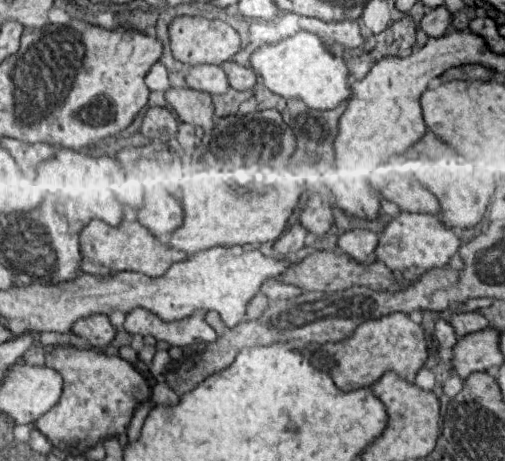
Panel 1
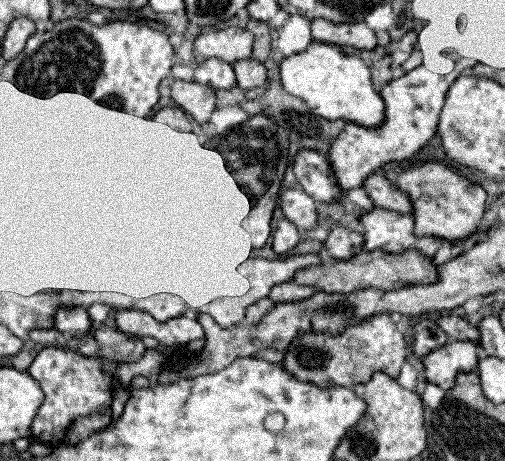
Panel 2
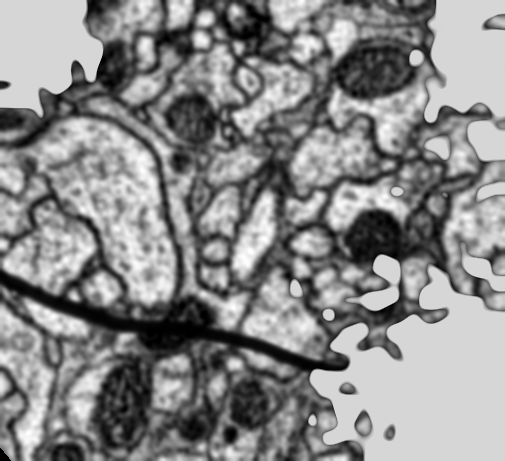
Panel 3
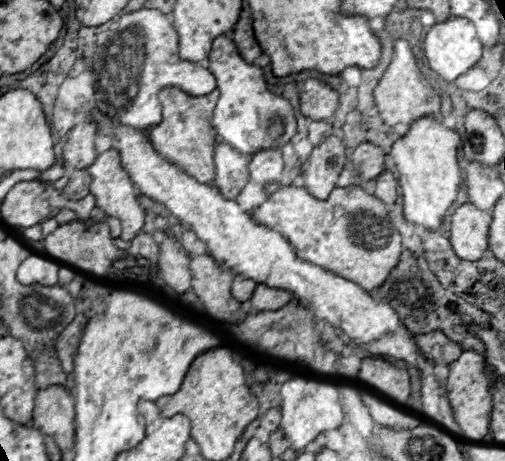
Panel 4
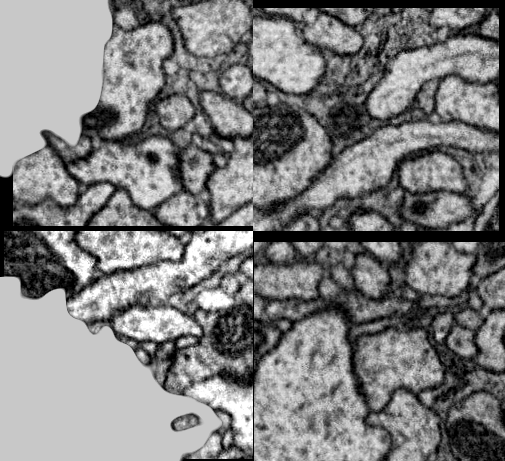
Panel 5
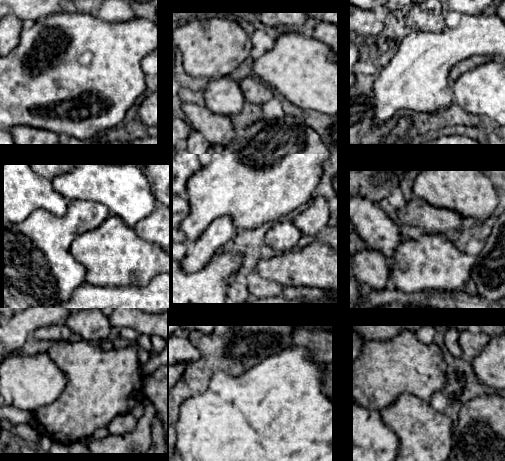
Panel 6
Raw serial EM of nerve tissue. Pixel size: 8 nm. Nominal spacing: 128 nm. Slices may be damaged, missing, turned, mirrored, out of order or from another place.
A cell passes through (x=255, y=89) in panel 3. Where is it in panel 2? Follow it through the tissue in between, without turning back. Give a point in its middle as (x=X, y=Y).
(x=74, y=387)

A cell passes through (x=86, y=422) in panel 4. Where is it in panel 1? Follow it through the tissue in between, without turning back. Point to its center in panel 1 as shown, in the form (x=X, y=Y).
(x=270, y=419)

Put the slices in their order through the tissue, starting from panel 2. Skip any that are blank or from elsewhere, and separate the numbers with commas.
2, 1, 6, 5, 4, 3

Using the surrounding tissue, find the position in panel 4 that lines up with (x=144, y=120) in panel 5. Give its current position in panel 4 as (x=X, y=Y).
(x=293, y=85)

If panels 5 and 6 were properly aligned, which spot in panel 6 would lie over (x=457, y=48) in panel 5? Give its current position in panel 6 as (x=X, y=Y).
(x=476, y=29)

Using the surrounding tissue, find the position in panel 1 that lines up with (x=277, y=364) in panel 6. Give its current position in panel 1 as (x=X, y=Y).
(x=292, y=345)

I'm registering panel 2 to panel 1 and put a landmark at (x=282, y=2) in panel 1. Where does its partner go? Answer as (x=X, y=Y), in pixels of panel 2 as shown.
(x=292, y=2)

